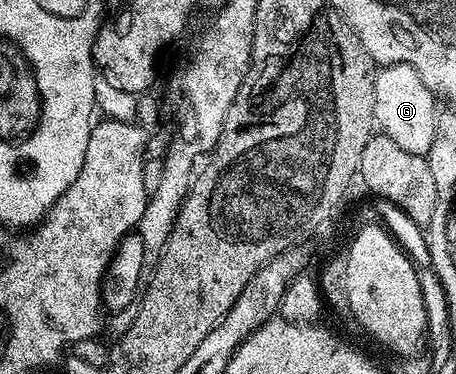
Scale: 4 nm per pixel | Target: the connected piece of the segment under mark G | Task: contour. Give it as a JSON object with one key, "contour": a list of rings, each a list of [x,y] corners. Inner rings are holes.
{"contour":[[[410,64],[386,65],[378,70],[375,81],[374,122],[383,133],[403,148],[403,151],[428,156],[439,116],[435,103],[436,96]]]}

